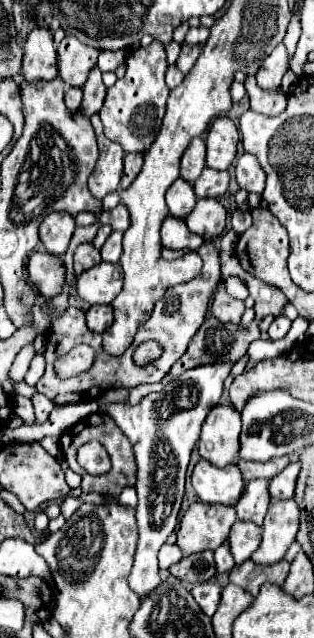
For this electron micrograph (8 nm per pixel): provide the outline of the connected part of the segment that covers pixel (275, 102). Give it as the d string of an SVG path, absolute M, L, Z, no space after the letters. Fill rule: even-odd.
M254 76L246 78L246 90L250 96L250 108L254 112L260 112L264 116L278 116L286 110L286 96L282 92L262 92L256 82Z

